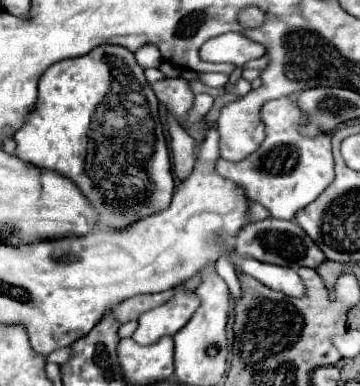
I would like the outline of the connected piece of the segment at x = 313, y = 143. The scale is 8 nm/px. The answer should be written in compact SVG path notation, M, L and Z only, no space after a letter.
M280 97L280 99L264 103L262 109L260 109L260 115L262 115L262 121L266 125L266 139L262 141L262 145L238 163L218 159L216 173L220 177L236 183L240 189L244 189L246 197L250 201L256 201L256 203L264 205L270 211L272 217L276 217L276 219L294 219L296 211L306 207L310 201L314 201L334 179L334 161L332 161L332 151L330 151L330 139L332 137L326 135L326 133L318 133L314 137L302 135L300 129L306 125L306 115L294 103L294 99L290 99L290 97Z

